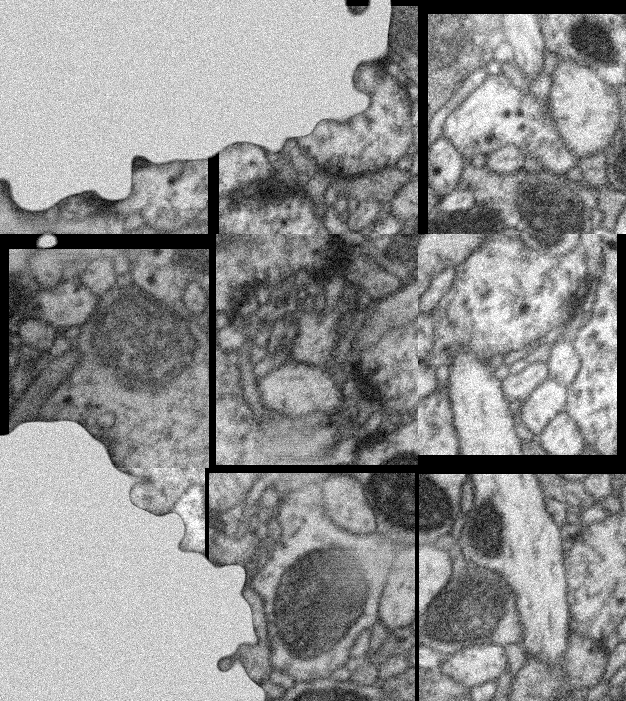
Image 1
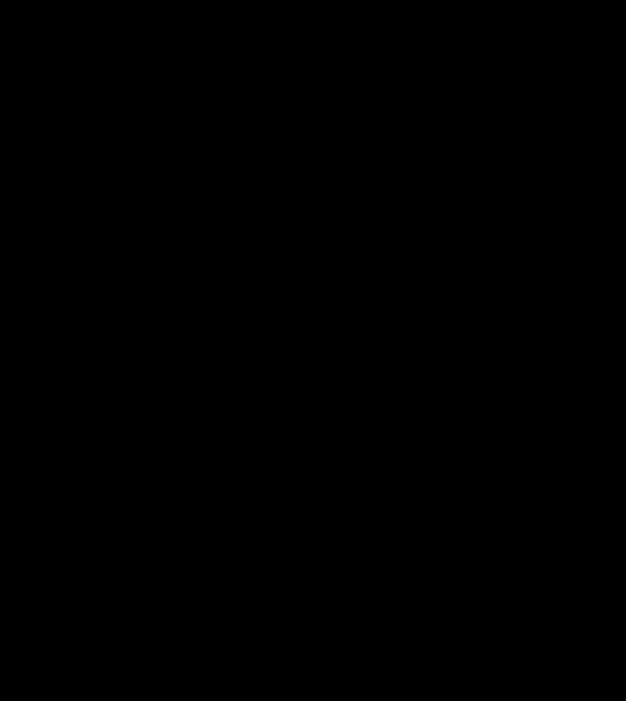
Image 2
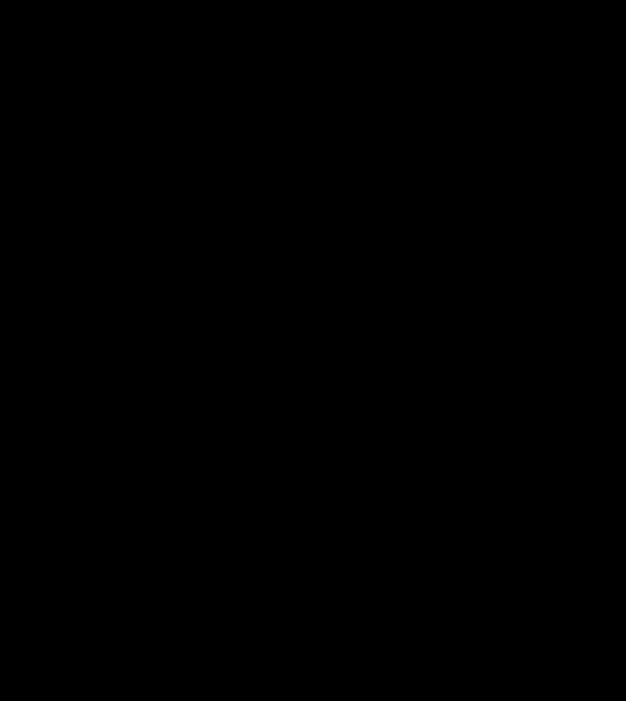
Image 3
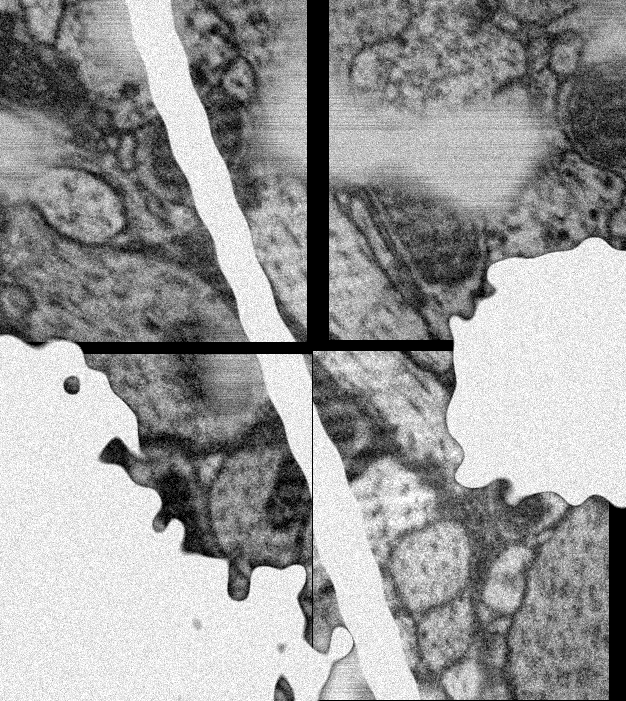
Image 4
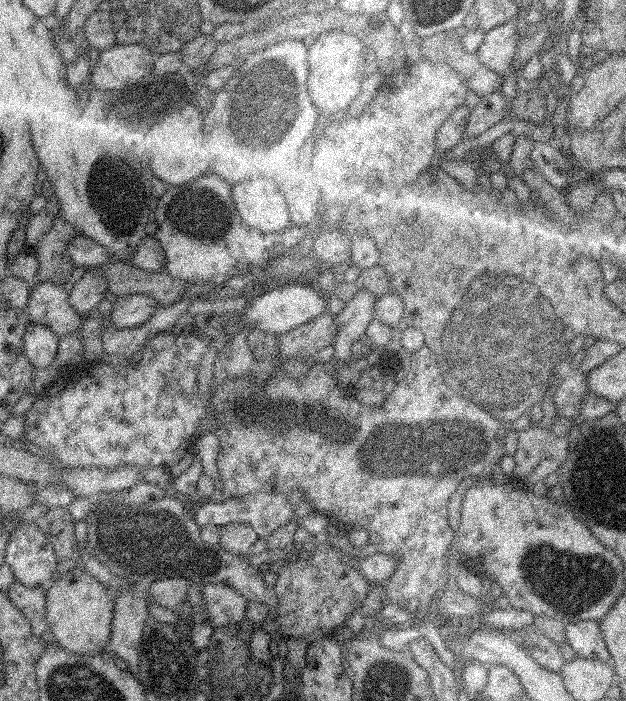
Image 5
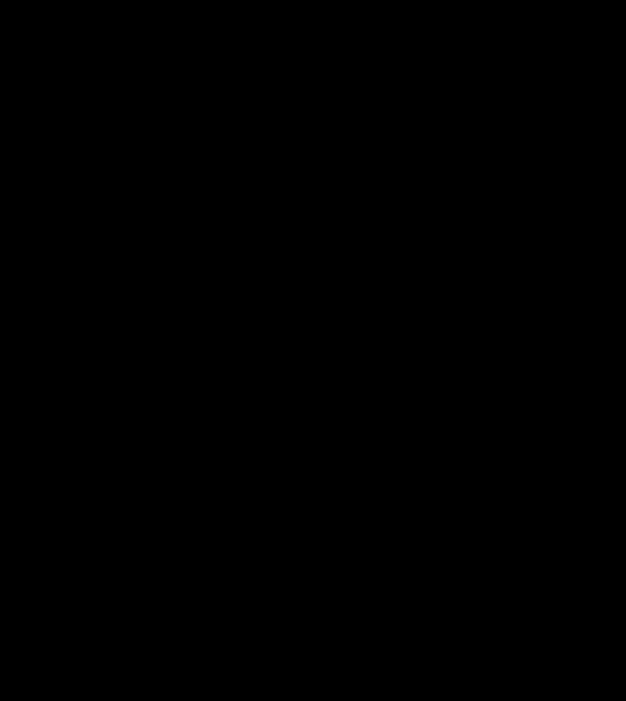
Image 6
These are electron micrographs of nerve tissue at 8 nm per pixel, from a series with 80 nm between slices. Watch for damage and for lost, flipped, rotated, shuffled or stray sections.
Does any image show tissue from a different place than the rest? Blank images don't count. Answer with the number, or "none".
4

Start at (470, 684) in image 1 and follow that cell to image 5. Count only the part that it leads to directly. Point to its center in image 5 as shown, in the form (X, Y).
(122, 66)

